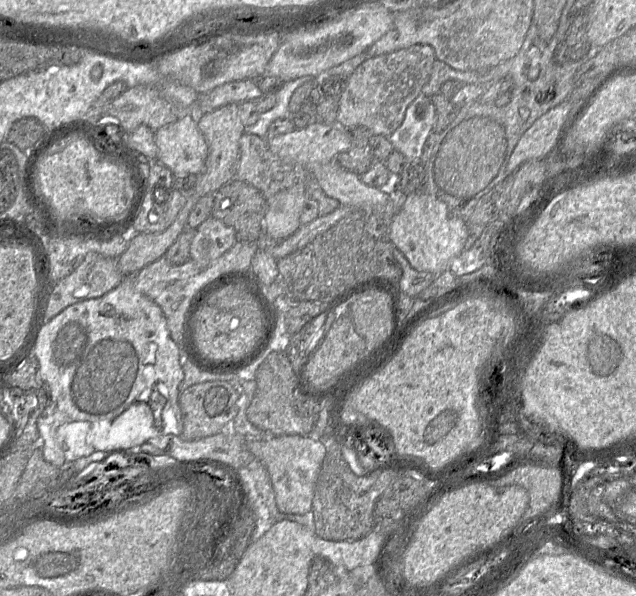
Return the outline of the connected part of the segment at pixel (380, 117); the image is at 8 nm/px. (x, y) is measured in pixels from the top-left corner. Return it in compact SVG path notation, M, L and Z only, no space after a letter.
M414 45L365 60L348 77L339 96L336 123L347 129L366 128L373 135L389 137L402 123L407 107L427 83L435 60L434 50L429 45Z

